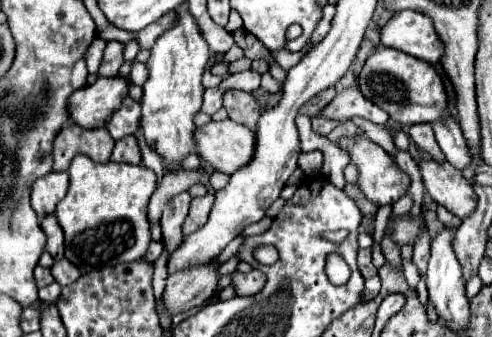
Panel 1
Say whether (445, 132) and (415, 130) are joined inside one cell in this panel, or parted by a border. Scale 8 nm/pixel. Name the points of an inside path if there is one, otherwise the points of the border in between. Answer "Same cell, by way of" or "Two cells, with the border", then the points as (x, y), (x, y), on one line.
Two cells, with the border (433, 126), (436, 141), (438, 142), (438, 145), (440, 146), (442, 153), (444, 153), (444, 155), (446, 156), (446, 162)

